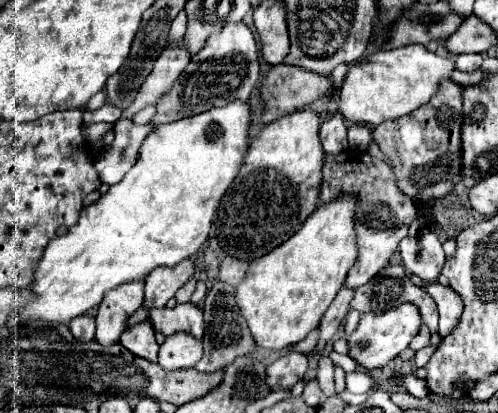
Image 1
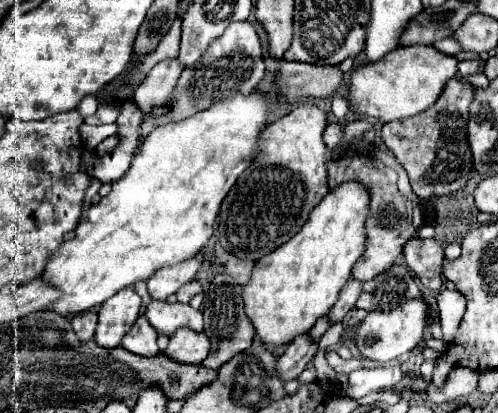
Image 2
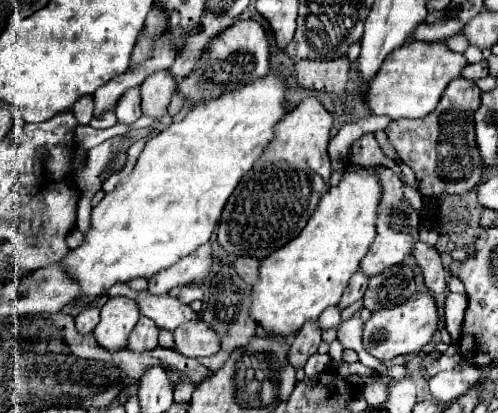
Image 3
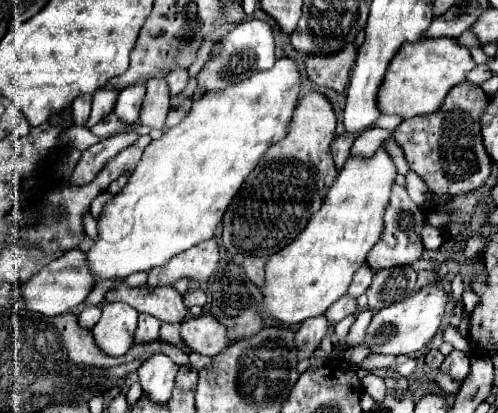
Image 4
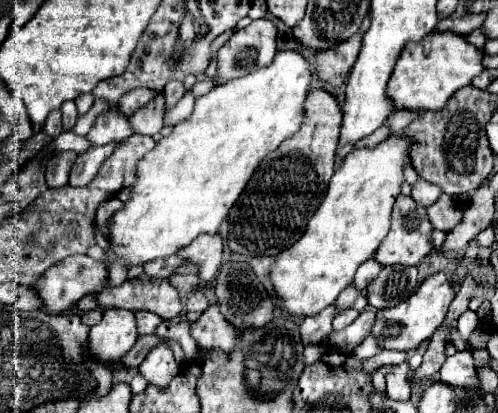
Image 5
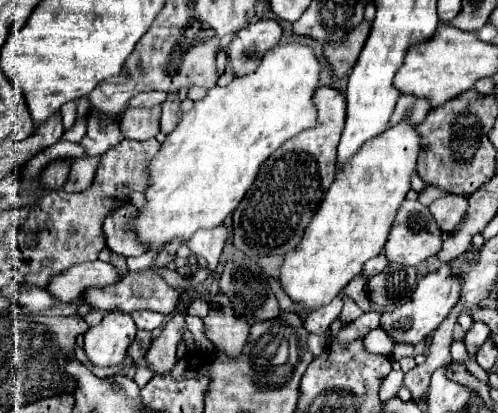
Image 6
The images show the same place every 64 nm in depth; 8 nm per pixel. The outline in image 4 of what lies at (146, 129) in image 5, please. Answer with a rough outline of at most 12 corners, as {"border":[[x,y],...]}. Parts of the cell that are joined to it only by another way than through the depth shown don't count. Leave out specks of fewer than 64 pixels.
{"border":[[150,80],[138,124],[162,130],[170,96],[166,80]]}

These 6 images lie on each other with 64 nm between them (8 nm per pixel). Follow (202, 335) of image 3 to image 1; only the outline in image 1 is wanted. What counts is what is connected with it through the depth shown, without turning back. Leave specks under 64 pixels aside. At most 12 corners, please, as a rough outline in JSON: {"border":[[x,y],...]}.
{"border":[[176,332],[160,346],[162,368],[192,368],[204,356],[200,338]]}

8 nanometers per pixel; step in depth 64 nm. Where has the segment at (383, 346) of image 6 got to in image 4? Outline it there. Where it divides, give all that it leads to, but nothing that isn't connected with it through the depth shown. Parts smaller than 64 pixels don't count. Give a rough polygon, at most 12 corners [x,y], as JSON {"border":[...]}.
{"border":[[354,346],[344,352],[344,360],[352,364],[368,356],[366,346]]}

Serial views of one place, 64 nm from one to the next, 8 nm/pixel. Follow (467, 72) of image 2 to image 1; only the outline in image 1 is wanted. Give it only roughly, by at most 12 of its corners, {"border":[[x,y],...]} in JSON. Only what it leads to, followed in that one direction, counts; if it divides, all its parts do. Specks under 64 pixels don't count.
{"border":[[480,54],[456,56],[456,68],[460,72],[474,72],[482,64]]}

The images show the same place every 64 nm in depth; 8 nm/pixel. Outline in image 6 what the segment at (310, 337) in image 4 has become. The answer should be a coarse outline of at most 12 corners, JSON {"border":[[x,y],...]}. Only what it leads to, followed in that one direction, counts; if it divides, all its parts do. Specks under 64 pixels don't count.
{"border":[[342,298],[312,310],[304,326],[308,332],[324,332],[340,316]]}

